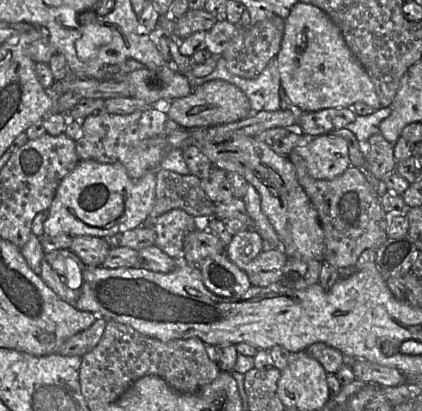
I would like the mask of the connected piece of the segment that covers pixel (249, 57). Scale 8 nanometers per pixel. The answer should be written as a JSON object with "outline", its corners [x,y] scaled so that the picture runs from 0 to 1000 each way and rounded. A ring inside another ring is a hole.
{"outline":[[[642,39],[600,63],[573,66],[564,61],[559,85],[521,134],[533,144],[540,173],[581,192],[607,190],[640,146],[656,136],[666,114],[673,71],[673,49],[661,39]]]}

